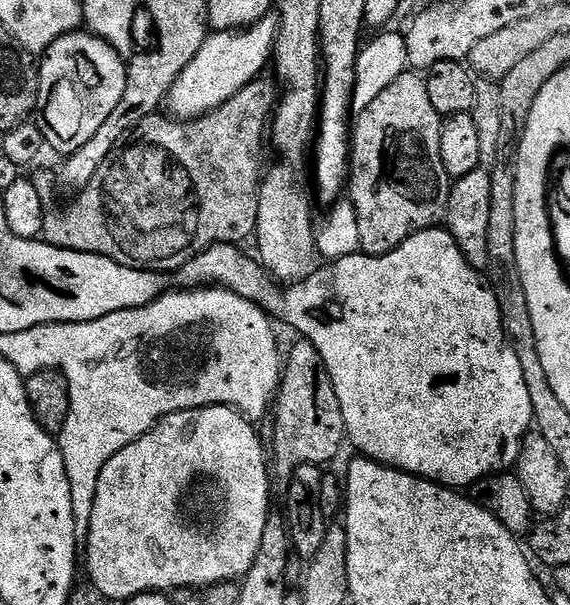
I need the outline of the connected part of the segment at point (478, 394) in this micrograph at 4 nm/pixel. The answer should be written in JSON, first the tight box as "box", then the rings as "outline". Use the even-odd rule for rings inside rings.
{"box":[172,229,534,489],"outline":[[[445,229],[421,231],[386,255],[359,253],[343,259],[335,259],[326,267],[319,266],[302,283],[291,283],[285,287],[270,278],[266,268],[257,258],[249,259],[235,244],[218,243],[204,253],[200,253],[192,261],[188,261],[188,265],[173,272],[172,279],[175,283],[173,286],[178,289],[202,289],[207,285],[213,285],[228,290],[233,295],[244,297],[255,303],[262,312],[270,316],[271,320],[283,319],[288,326],[295,327],[302,334],[299,336],[305,342],[316,345],[316,353],[320,353],[332,377],[336,398],[340,401],[340,409],[344,413],[349,446],[354,446],[359,456],[373,459],[375,463],[383,463],[385,467],[395,467],[398,471],[406,471],[410,475],[418,476],[419,479],[441,483],[443,487],[451,489],[466,489],[471,483],[480,481],[486,475],[509,472],[517,464],[524,437],[531,430],[534,422],[532,401],[528,397],[528,385],[524,385],[524,373],[520,370],[520,357],[516,357],[504,333],[500,305],[494,296],[493,286],[485,282],[484,284],[478,283],[479,271],[468,265],[464,253],[460,253],[450,232]]]}

